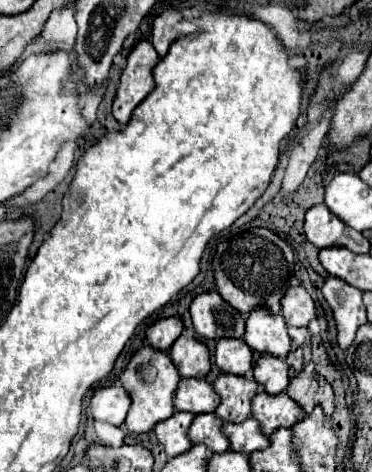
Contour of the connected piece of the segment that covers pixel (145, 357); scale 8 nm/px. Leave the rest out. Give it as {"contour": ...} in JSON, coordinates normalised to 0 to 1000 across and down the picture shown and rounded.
{"contour":[[[382,733],[376,742],[366,742],[366,750],[349,758],[339,784],[323,797],[323,809],[333,818],[333,826],[349,835],[355,843],[355,860],[344,869],[339,881],[339,907],[360,919],[382,919],[414,907],[419,894],[446,890],[468,877],[468,860],[462,860],[462,839],[468,826],[484,809],[484,792],[468,780],[457,754],[446,746],[430,746],[409,733]]]}

